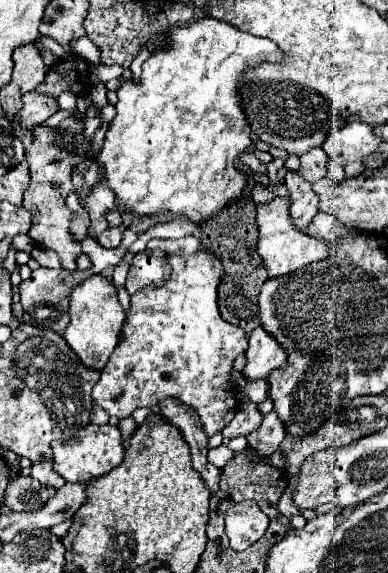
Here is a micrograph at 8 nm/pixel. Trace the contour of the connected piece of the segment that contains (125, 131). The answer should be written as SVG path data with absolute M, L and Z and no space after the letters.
M205 17L201 21L175 27L169 33L169 49L155 53L143 63L141 83L123 81L117 89L115 119L105 137L103 149L95 155L103 175L97 181L109 185L115 193L119 213L131 213L135 219L167 211L171 219L185 217L199 227L219 215L219 211L235 201L245 187L245 173L235 169L235 157L251 145L251 129L239 107L239 85L243 73L261 61L277 63L283 53L271 39L253 37L233 29L229 23Z

